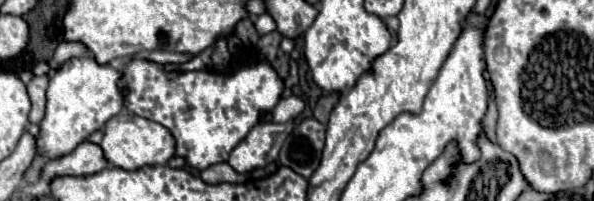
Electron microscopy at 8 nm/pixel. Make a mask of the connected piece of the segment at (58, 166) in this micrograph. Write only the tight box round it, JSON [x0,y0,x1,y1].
[43,141,109,183]

